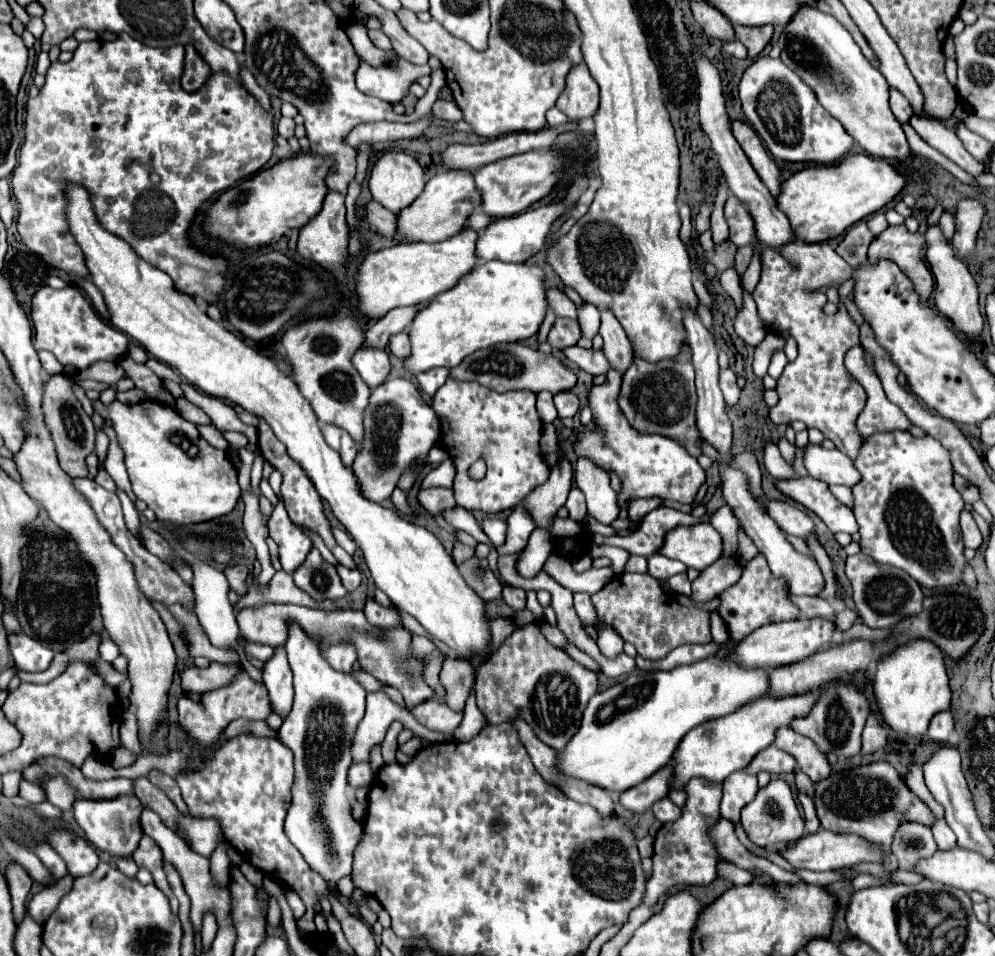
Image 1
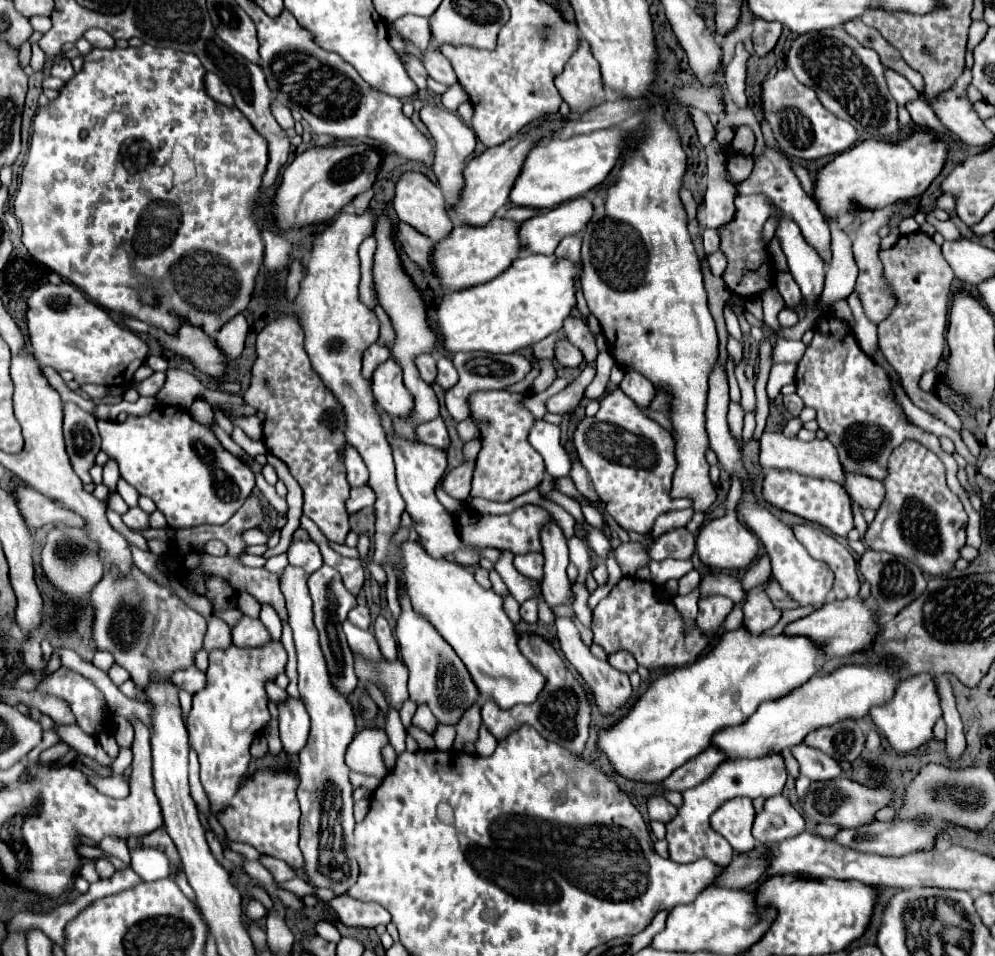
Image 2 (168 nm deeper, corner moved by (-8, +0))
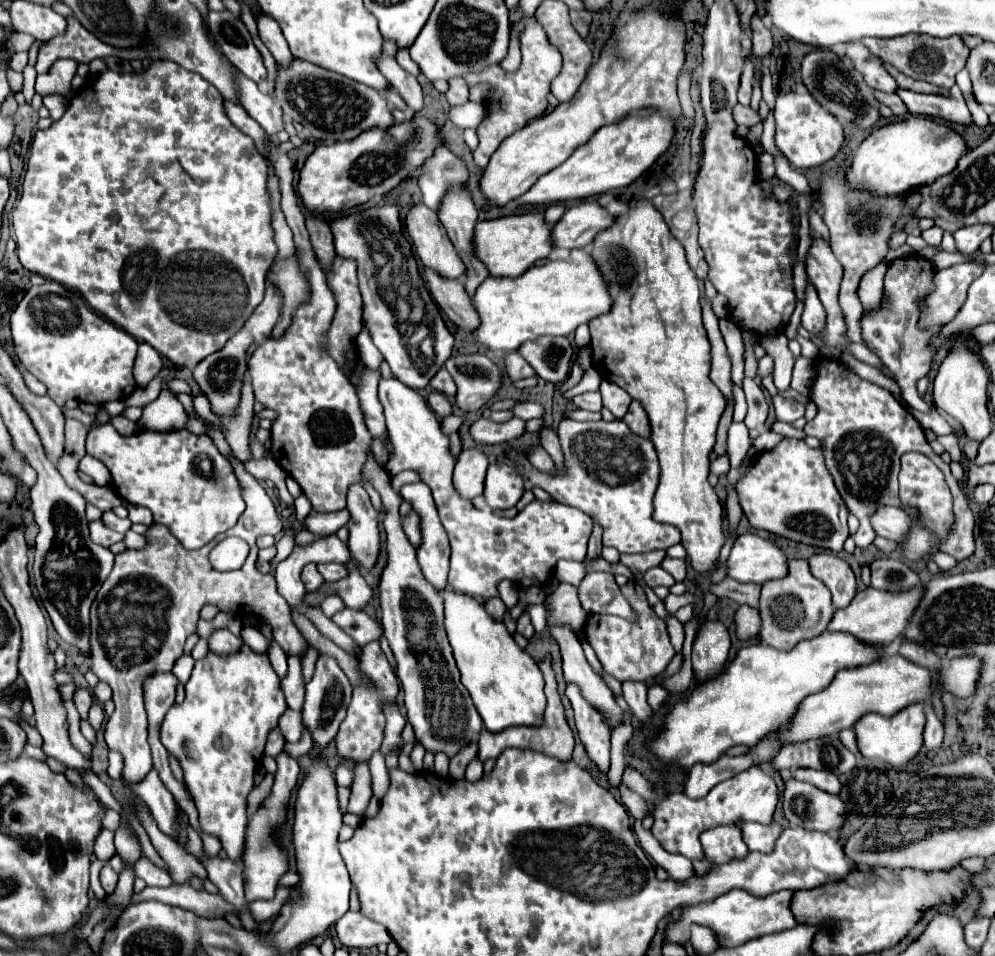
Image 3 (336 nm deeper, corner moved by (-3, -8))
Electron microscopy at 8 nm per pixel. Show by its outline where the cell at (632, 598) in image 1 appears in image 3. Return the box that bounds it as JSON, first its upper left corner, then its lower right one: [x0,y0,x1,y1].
[584,580,674,682]

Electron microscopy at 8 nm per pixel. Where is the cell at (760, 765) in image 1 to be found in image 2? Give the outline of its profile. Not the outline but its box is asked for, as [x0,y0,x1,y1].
[667,754,787,864]

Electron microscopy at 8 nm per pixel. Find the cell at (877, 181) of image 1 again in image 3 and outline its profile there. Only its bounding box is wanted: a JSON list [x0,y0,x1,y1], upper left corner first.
[848,114,966,196]

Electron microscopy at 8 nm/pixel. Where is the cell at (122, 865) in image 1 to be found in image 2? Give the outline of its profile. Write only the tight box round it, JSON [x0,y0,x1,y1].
[99,838,131,866]

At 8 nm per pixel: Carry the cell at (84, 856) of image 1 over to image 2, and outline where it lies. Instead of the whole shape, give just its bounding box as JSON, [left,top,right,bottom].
[93,858,115,878]

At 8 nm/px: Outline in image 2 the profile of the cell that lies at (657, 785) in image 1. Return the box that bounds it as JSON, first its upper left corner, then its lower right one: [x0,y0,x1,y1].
[661,748,725,792]

